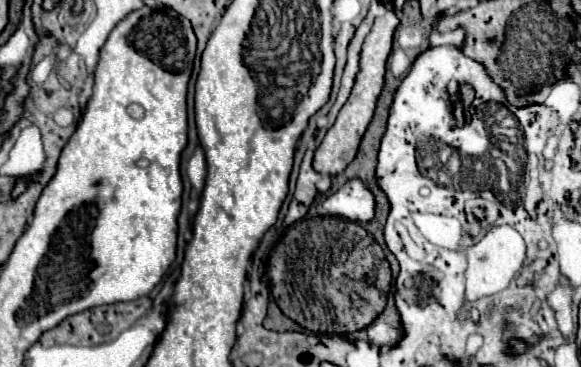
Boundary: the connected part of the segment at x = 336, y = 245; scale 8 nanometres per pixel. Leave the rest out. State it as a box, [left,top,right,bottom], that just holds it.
[264,72,400,346]

